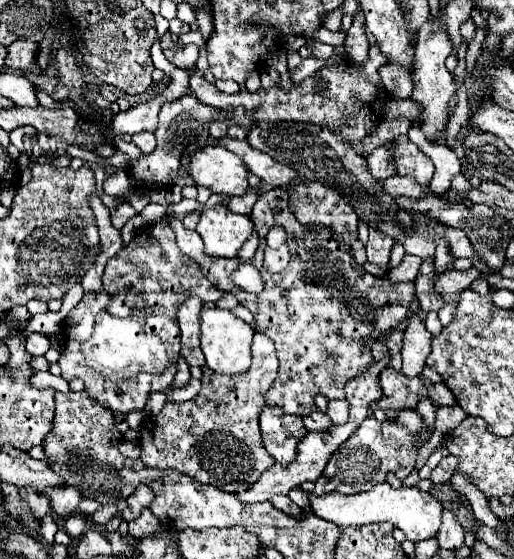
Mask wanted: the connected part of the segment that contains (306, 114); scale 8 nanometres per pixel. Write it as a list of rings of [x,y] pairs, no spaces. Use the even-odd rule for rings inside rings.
[[[375,42],[369,48],[369,56],[363,64],[353,64],[351,60],[343,60],[331,66],[323,66],[313,76],[305,78],[301,84],[291,86],[289,90],[283,90],[279,86],[275,88],[259,88],[257,92],[237,92],[237,94],[225,94],[217,90],[211,82],[207,82],[201,74],[191,76],[191,90],[197,94],[197,98],[213,108],[219,110],[235,110],[243,106],[247,112],[251,112],[251,118],[255,124],[263,122],[311,122],[329,128],[331,132],[339,134],[343,142],[351,144],[351,148],[357,154],[363,154],[363,140],[375,128],[383,122],[383,106],[389,98],[387,90],[383,88],[379,68],[387,64],[387,56],[379,50],[379,44]],[[319,80],[323,86],[319,86]]]

